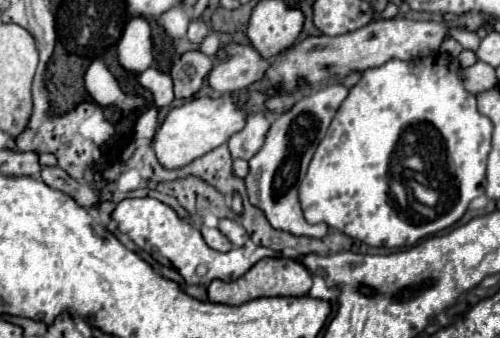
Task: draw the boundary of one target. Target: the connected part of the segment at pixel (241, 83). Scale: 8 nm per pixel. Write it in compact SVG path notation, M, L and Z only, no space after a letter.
M233 42L227 46L227 58L215 64L207 76L209 86L219 94L231 94L243 90L263 78L269 62L261 62L257 52L249 44Z

